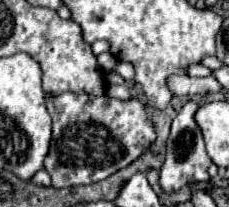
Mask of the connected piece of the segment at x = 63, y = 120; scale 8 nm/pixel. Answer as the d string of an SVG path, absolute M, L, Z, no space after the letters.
M62 93L60 97L46 97L46 107L52 115L52 145L44 169L50 173L54 189L102 181L138 159L156 139L146 105L136 97L120 101Z

